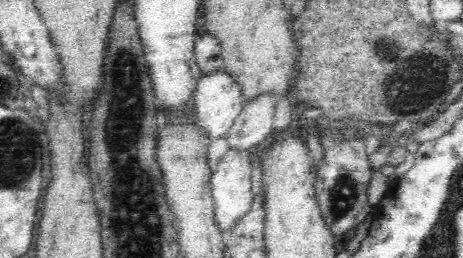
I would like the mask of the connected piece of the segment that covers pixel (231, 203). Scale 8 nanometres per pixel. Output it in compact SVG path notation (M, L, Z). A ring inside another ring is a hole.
M227 150L216 166L215 176L210 178L210 195L213 199L213 221L222 236L226 236L235 228L241 218L250 210L252 203L251 193L252 152L237 152Z

